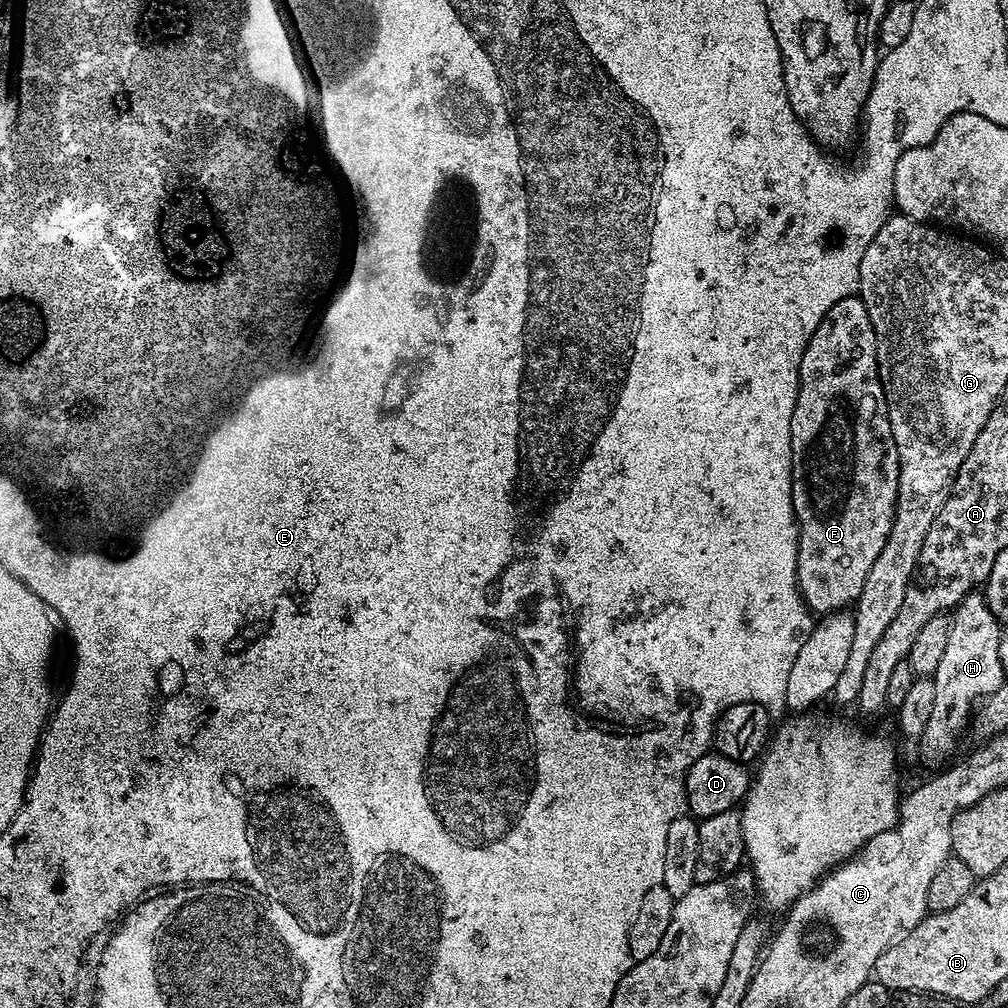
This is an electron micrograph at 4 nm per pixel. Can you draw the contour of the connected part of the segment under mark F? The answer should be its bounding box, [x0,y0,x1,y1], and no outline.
[790,295,900,614]

